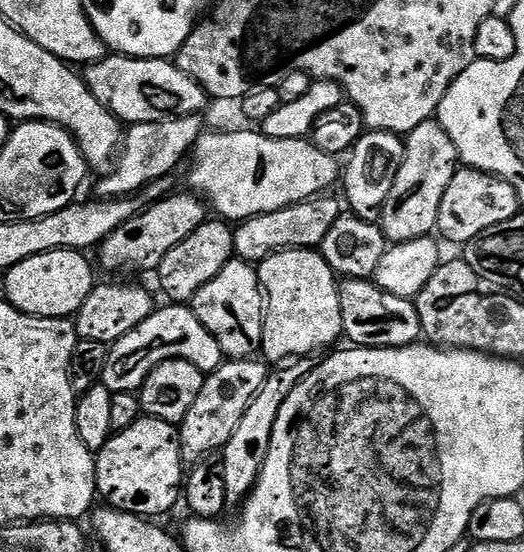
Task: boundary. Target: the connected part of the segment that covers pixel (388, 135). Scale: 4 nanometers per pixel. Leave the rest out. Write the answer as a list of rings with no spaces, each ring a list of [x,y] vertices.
[[[365,131],[363,136],[358,138],[358,142],[352,148],[351,152],[347,153],[346,156],[346,163],[343,165],[342,168],[342,188],[344,184],[344,196],[343,199],[346,201],[348,199],[348,204],[350,207],[351,215],[357,216],[358,218],[362,218],[363,220],[370,220],[373,222],[379,221],[380,215],[382,214],[382,206],[386,206],[386,198],[390,198],[390,190],[394,186],[394,178],[398,178],[398,170],[402,166],[402,158],[404,157],[404,140],[401,139],[399,135],[395,132],[370,132]]]

